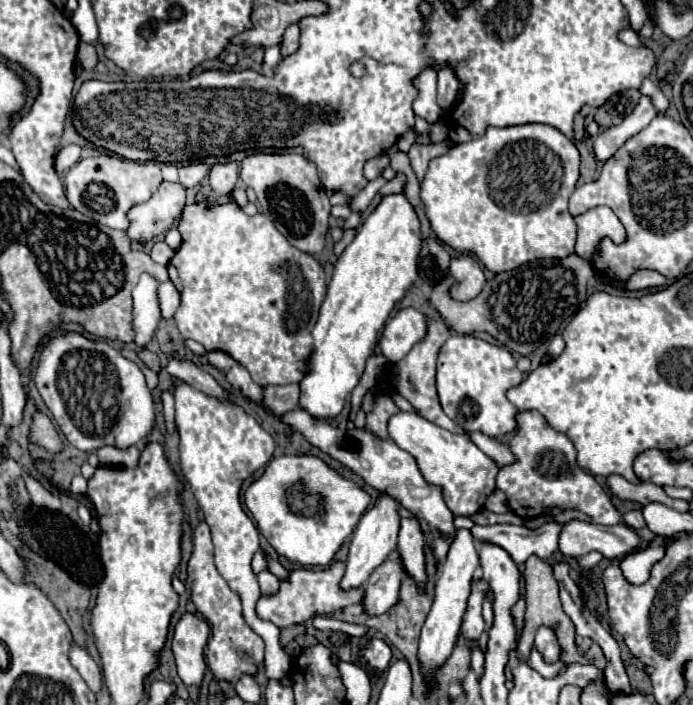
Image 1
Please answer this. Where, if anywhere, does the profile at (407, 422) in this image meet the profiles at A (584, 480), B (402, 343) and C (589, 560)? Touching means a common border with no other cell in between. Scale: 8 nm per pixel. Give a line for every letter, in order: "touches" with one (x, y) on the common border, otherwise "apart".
A: touches (495, 477)
B: apart
C: apart

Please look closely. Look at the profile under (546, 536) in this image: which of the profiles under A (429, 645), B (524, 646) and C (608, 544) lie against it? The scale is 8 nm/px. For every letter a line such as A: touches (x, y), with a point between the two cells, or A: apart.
A: touches (472, 535)
B: touches (537, 556)
C: touches (558, 536)

